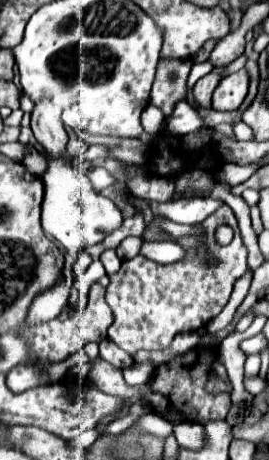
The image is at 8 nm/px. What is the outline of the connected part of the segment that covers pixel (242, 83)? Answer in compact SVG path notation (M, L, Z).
M246 69L224 77L212 95L212 109L232 111L238 109L248 93L248 73Z

